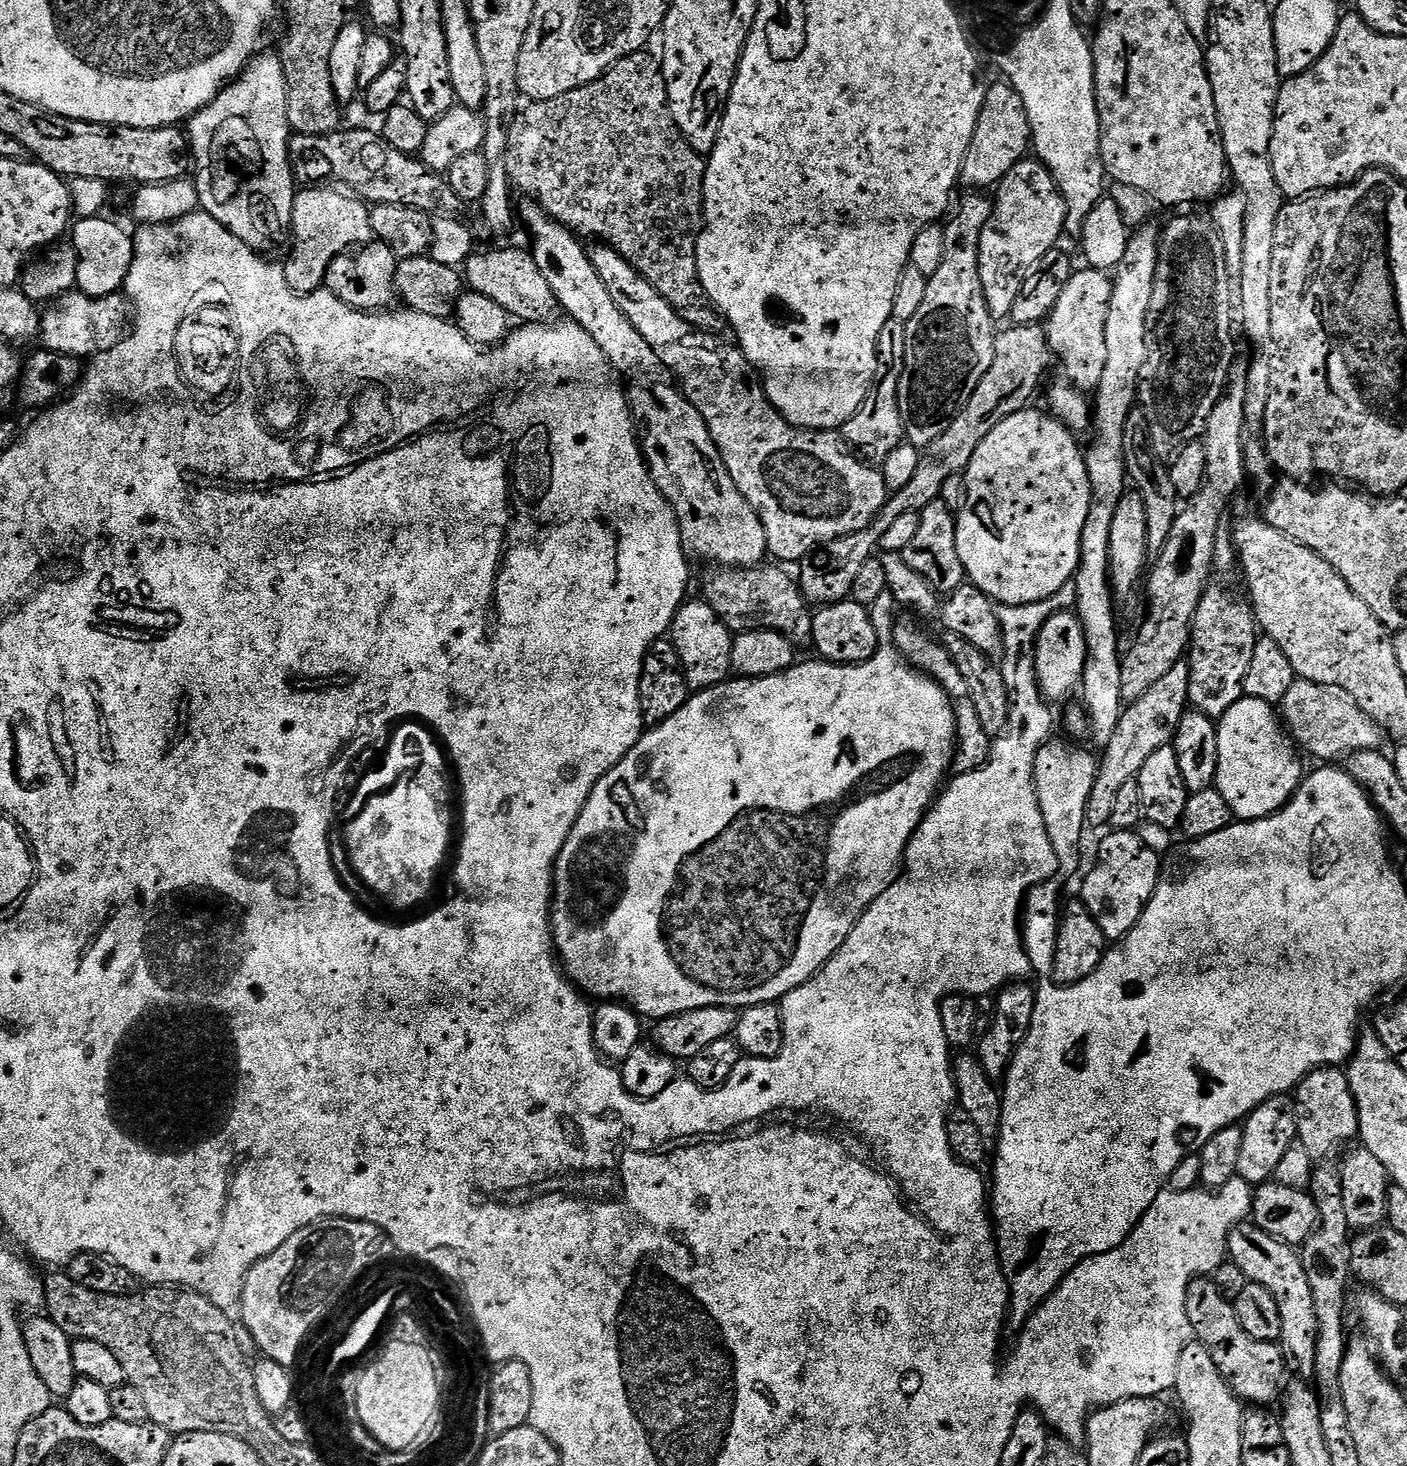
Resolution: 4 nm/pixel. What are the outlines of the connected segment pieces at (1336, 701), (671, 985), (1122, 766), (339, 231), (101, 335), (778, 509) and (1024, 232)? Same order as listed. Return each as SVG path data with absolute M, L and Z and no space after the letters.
M1299 678L1293 682L1290 690L1286 690L1286 698L1282 701L1282 720L1293 741L1305 753L1308 751L1310 755L1317 756L1320 762L1336 762L1339 761L1336 760L1339 756L1344 758L1353 752L1366 752L1375 749L1379 745L1376 743L1379 742L1380 736L1382 737L1382 729L1365 714L1358 706L1358 702L1354 702L1354 698L1349 692L1338 686L1315 684Z
M895 646L880 647L874 658L861 664L830 664L826 660L812 658L809 664L797 662L782 674L770 674L757 680L729 678L723 684L708 688L705 692L689 695L682 710L678 710L678 714L670 714L670 718L666 718L661 724L649 727L640 741L622 758L622 762L618 762L618 766L609 770L598 782L598 786L594 786L582 814L578 814L570 830L570 838L566 838L558 854L556 867L552 873L552 943L562 965L563 975L567 976L585 997L597 996L595 999L600 1002L627 1002L640 1013L641 1017L652 1016L653 1021L682 1014L686 1010L698 1010L702 1006L726 1006L743 1010L750 1006L774 1004L783 1000L786 994L790 994L790 990L802 986L824 967L829 958L835 956L865 910L876 901L878 894L885 892L888 885L892 883L901 867L910 838L923 820L924 813L931 809L953 767L956 741L956 710L953 701L949 700L944 689L932 677L925 676L919 668L912 667L908 659Z
M1183 659L1178 661L1155 686L1150 686L1150 690L1142 694L1142 698L1131 701L1121 711L1118 727L1115 728L1110 742L1103 748L1099 757L1096 781L1090 790L1085 818L1091 827L1110 825L1118 790L1129 780L1136 779L1143 764L1146 763L1146 758L1150 758L1154 750L1162 750L1162 746L1175 741L1180 719L1188 707L1188 661Z
M336 186L305 188L308 188L305 192L304 189L297 191L292 211L292 261L283 265L286 282L290 282L293 290L302 293L321 291L330 262L334 262L334 258L344 252L363 246L373 239L372 214L369 205L359 196Z
M73 290L43 309L38 340L44 343L41 345L47 351L91 358L106 350L114 350L114 346L124 340L129 328L130 301L127 296L120 292L109 296L87 296L85 292Z
M607 246L596 247L600 248L593 247L590 255L594 270L598 270L598 278L606 282L606 290L610 298L614 298L614 306L618 306L618 310L626 314L630 326L634 326L634 330L650 342L650 350L658 354L665 369L670 370L682 385L685 398L696 407L698 414L702 414L718 446L718 454L722 454L722 462L726 462L726 470L730 470L730 478L734 478L734 486L738 486L742 498L750 502L766 530L769 553L773 557L776 555L780 562L799 562L819 544L829 544L834 538L842 538L870 526L890 495L881 469L861 459L839 431L794 427L768 401L761 377L735 343L727 344L708 332L691 328L672 309L673 301L650 286L650 282L646 282L646 278L642 278L642 274L638 274L638 270L622 258L622 254Z
M1036 158L1019 160L1002 178L994 192L992 217L986 222L980 239L980 253L978 254L978 274L982 278L982 290L986 298L986 306L990 310L993 321L1007 321L1014 310L1014 301L1018 299L1018 290L1022 290L1024 277L1047 254L1051 248L1061 243L1060 235L1065 235L1064 223L1066 222L1066 202L1052 177L1051 170Z

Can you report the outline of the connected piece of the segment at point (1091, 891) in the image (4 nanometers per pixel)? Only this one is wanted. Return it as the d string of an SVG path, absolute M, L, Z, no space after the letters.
M1112 830L1109 833L1096 852L1096 865L1089 870L1088 877L1084 880L1082 902L1090 910L1094 922L1098 922L1098 930L1102 930L1105 941L1119 942L1136 925L1138 918L1142 918L1157 884L1162 879L1162 860L1160 864L1159 854L1142 837L1135 836L1135 831Z

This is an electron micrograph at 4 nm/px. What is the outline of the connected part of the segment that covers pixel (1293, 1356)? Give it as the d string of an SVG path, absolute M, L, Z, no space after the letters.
M1241 1222L1235 1230L1228 1235L1228 1256L1231 1263L1246 1274L1249 1282L1258 1286L1266 1286L1270 1294L1274 1294L1274 1302L1278 1302L1278 1315L1282 1318L1282 1334L1279 1345L1284 1353L1284 1363L1289 1373L1295 1374L1301 1381L1311 1381L1316 1375L1316 1326L1317 1318L1314 1314L1314 1294L1310 1291L1310 1281L1306 1279L1306 1270L1300 1261L1300 1253L1295 1247L1262 1230L1254 1222Z

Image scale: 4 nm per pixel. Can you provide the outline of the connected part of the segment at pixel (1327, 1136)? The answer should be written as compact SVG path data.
M1336 1066L1315 1068L1313 1072L1306 1073L1302 1082L1296 1085L1294 1099L1298 1143L1310 1150L1313 1161L1327 1161L1336 1151L1339 1153L1359 1137L1358 1110L1350 1090L1347 1071Z

